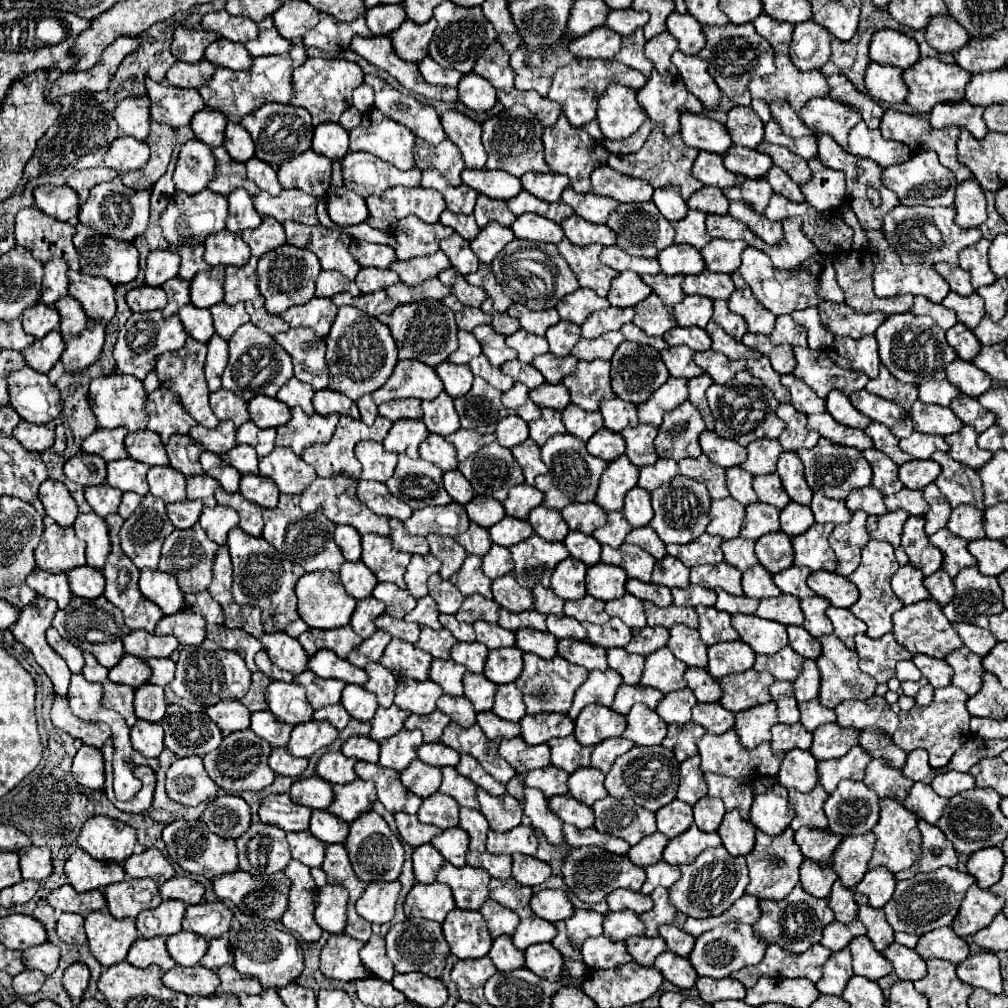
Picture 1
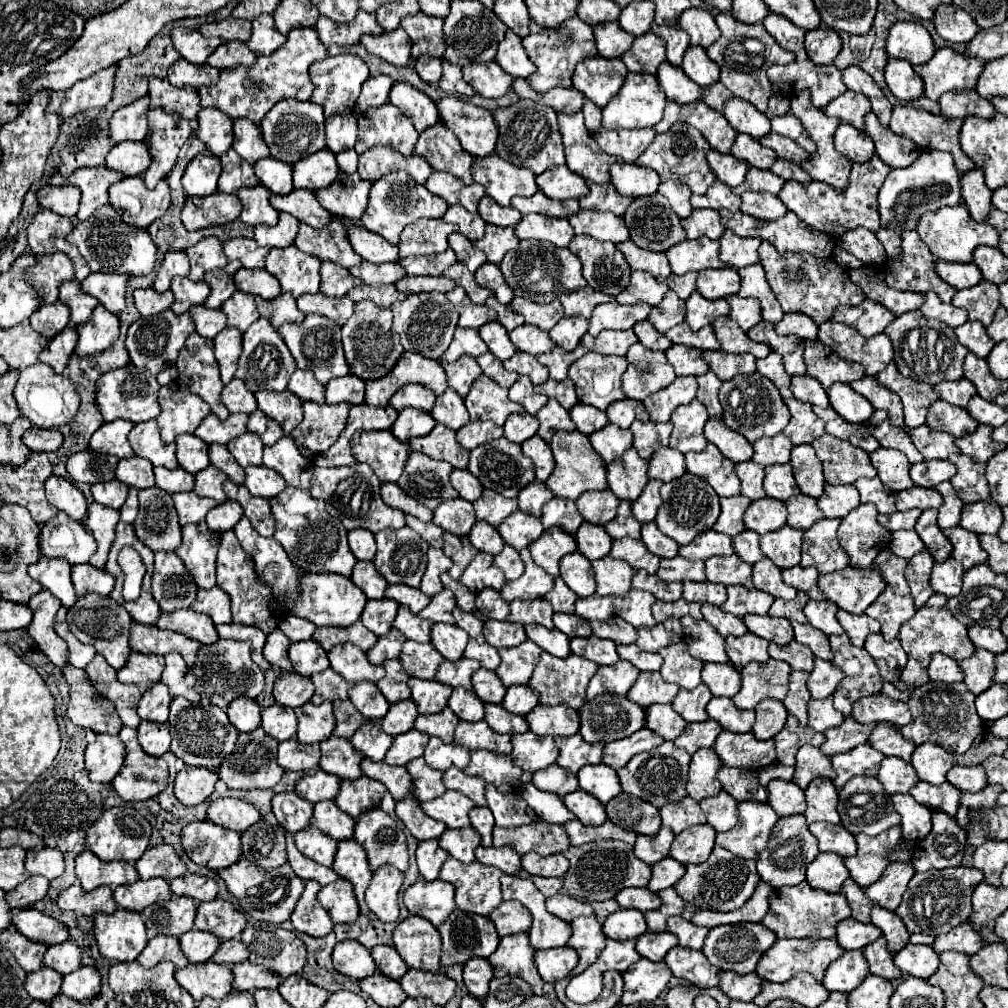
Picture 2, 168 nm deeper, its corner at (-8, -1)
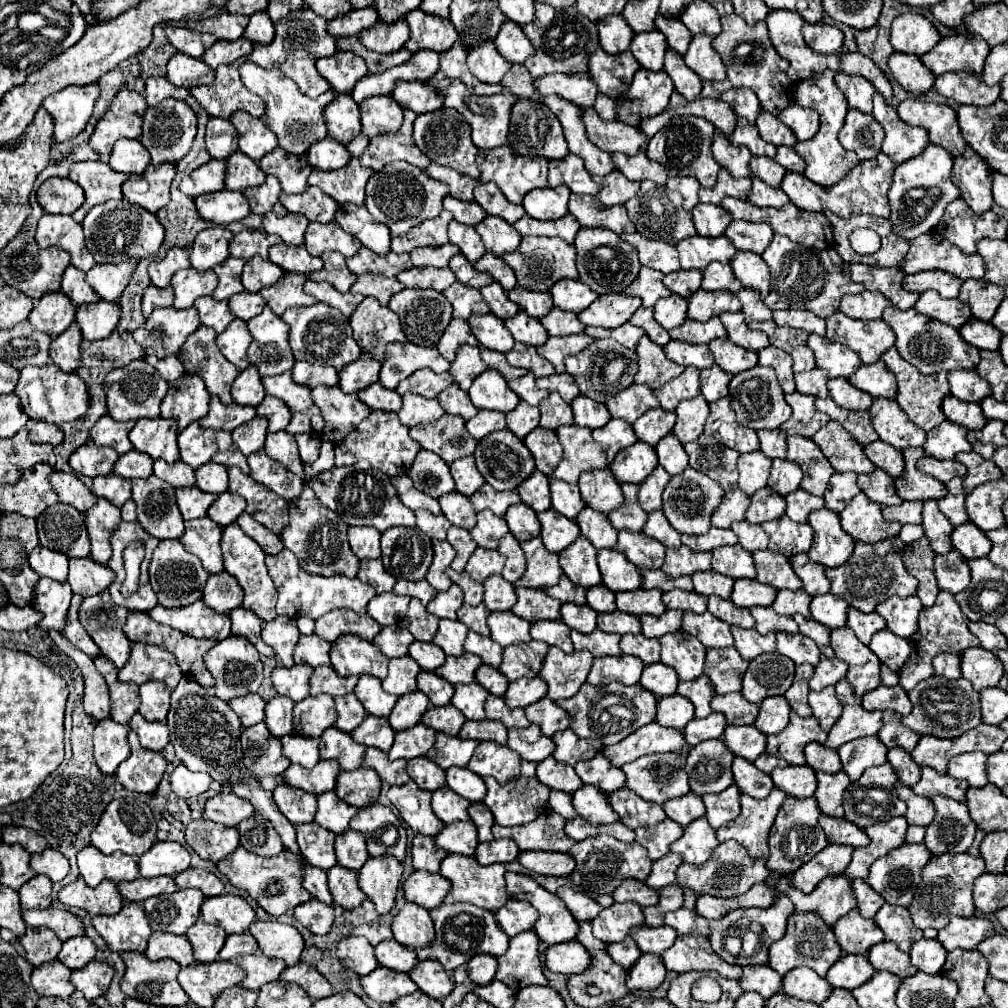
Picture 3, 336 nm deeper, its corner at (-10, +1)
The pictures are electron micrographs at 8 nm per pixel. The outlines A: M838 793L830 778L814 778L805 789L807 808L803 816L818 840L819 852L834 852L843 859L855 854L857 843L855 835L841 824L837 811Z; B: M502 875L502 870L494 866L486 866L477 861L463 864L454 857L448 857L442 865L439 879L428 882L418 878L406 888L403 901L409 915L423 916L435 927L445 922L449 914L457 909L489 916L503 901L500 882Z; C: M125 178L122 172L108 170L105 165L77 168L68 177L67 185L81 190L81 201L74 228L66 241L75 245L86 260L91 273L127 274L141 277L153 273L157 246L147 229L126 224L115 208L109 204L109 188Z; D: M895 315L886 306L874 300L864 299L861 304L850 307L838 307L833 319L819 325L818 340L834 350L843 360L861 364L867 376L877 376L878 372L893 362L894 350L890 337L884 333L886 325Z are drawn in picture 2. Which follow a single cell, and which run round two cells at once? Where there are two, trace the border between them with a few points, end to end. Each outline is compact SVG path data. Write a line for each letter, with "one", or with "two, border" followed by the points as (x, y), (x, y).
A: two, border (840, 823), (818, 820), (808, 824)
B: two, border (439, 879), (448, 881), (453, 886), (453, 899), (457, 908)
C: two, border (108, 203), (98, 207), (87, 218), (75, 222)
D: two, border (832, 319), (851, 325), (866, 337), (882, 333)

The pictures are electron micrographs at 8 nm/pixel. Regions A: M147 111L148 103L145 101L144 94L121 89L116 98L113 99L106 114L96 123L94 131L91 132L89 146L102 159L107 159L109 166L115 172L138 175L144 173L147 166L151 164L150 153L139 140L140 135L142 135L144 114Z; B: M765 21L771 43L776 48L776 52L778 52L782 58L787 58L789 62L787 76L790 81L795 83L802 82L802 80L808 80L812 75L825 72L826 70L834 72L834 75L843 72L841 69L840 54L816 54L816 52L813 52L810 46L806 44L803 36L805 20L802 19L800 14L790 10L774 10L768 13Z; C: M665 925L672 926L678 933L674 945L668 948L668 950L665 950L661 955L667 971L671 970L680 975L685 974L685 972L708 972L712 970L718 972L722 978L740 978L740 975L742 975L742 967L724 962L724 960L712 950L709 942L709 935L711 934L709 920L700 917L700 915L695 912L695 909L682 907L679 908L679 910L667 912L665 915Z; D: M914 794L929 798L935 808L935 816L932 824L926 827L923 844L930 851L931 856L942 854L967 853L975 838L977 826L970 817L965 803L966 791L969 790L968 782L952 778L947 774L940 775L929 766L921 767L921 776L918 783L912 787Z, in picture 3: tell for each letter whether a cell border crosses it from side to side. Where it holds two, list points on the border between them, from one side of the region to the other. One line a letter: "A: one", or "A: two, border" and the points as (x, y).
A: two, border (138, 139), (120, 137), (113, 144), (107, 159)
B: one
C: two, border (678, 935), (696, 934), (708, 937)
D: two, border (931, 799), (939, 794), (964, 802)

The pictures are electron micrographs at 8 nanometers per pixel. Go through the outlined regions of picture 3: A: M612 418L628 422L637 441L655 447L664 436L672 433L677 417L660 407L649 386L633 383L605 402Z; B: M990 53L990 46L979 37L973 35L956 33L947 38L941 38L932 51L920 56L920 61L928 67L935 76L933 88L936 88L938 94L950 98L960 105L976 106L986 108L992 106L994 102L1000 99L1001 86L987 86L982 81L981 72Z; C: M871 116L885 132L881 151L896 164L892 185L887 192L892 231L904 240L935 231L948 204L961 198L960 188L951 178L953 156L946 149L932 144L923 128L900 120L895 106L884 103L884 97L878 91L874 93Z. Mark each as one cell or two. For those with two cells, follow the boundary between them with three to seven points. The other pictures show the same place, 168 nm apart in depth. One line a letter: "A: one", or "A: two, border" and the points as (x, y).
A: two, border (659, 407), (648, 409), (633, 425)
B: two, border (980, 74), (948, 71), (935, 79)
C: two, border (931, 143), (918, 155), (896, 165)

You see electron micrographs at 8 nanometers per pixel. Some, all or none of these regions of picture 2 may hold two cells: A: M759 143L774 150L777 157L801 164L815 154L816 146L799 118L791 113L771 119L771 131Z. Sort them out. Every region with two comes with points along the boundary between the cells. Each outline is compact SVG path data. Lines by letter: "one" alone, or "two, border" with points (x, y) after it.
A: two, border (771, 131), (773, 130), (791, 138), (809, 156)

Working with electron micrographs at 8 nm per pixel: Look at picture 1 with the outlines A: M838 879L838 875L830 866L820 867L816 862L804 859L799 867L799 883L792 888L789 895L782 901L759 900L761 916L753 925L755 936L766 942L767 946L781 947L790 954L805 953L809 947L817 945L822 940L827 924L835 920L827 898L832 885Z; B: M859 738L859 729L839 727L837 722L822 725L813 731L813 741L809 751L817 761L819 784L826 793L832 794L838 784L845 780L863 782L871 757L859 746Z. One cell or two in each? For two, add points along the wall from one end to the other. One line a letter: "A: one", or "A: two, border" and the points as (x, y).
A: two, border (799, 881), (801, 887), (810, 894), (826, 898)
B: two, border (858, 746), (852, 746), (842, 756), (837, 758), (819, 760), (817, 762)

